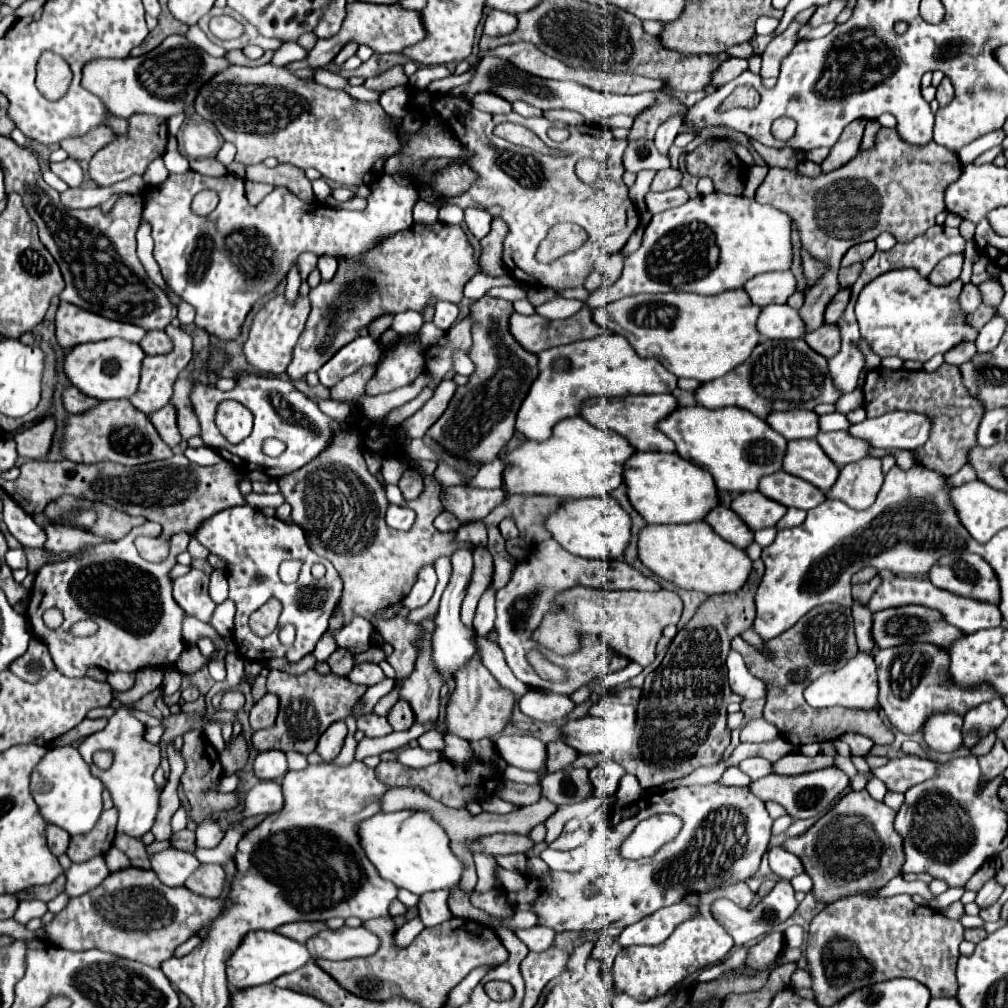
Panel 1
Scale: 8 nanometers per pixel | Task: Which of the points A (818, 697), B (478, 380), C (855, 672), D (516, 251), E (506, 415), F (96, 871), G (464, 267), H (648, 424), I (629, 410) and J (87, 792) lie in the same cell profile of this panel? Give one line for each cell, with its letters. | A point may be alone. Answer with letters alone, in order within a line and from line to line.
A C
B E
D
F
G
H I
J

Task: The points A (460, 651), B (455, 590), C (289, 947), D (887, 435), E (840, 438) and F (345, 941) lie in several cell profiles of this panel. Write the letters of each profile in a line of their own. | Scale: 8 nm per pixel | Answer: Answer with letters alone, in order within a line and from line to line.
A B
C
D
E
F

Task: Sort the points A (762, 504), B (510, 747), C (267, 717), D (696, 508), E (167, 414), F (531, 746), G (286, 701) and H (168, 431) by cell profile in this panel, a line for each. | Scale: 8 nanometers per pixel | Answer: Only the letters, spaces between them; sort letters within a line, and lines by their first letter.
A
B F
C
D
E H
G

